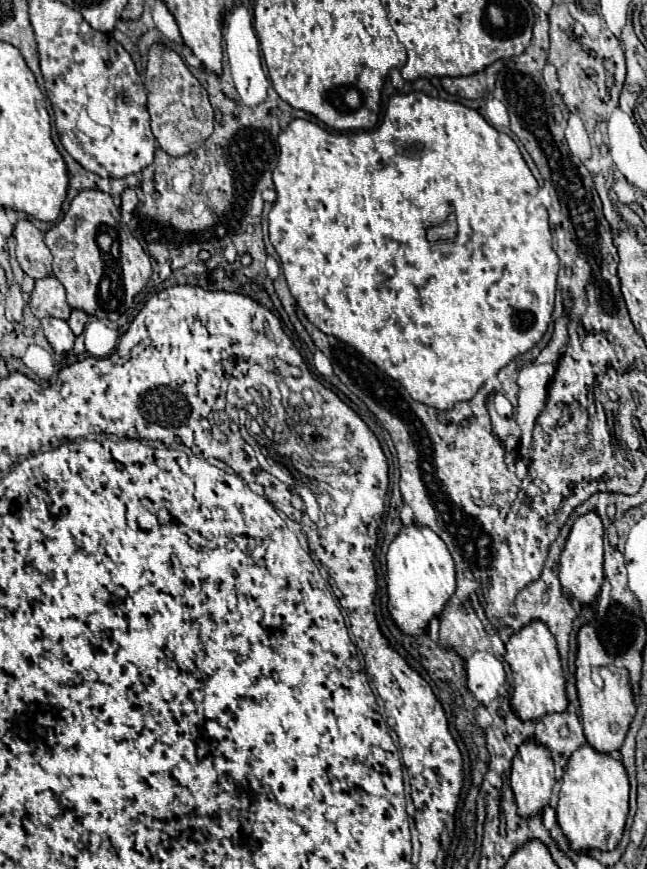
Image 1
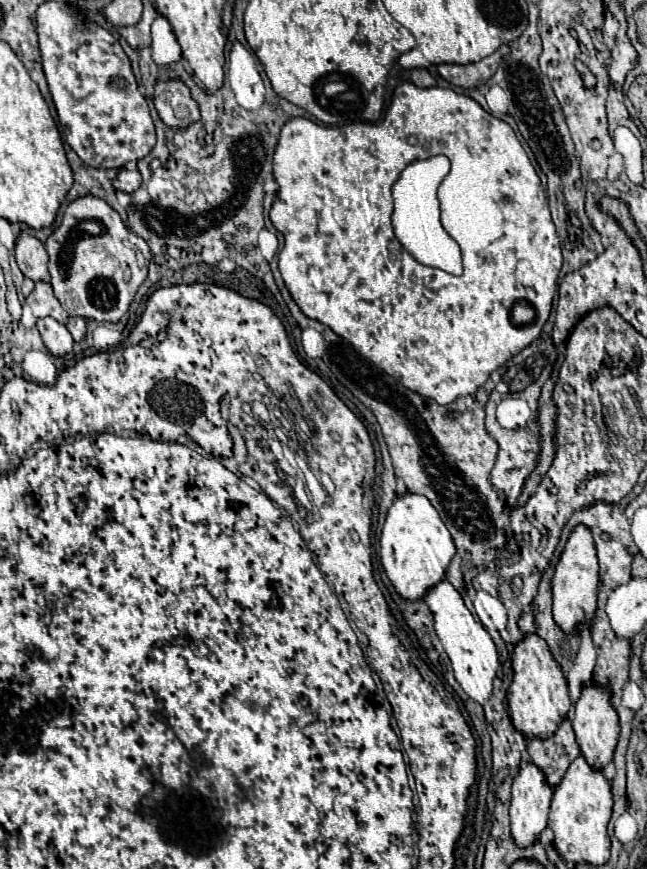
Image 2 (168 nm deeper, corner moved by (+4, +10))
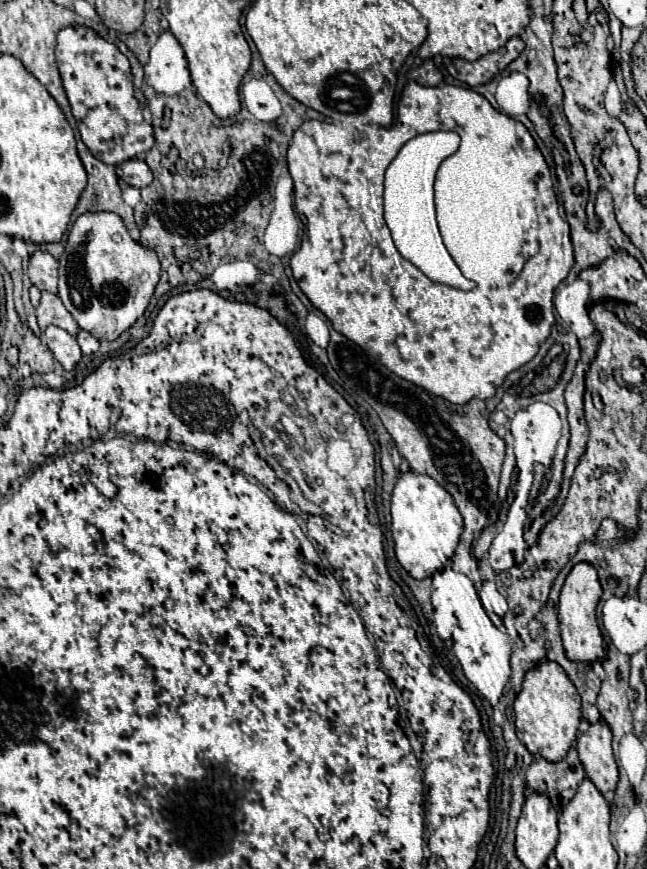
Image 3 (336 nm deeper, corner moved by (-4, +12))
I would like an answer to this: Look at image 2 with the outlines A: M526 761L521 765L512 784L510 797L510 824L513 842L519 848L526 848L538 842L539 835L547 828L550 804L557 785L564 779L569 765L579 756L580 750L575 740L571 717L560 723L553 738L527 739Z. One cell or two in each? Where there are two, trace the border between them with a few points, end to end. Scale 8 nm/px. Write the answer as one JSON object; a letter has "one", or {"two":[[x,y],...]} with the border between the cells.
{"A":{"two":[[526,761],[532,762],[541,771],[545,781],[553,790]]}}

